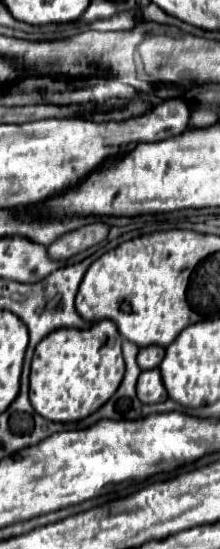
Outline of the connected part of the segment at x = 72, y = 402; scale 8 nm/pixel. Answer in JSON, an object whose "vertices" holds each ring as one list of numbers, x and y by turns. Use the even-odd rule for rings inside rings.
{"vertices":[[101,320,87,330,59,328,35,348,29,376,31,406,51,422,77,422,99,410,119,388,125,374,121,334,111,320]]}

